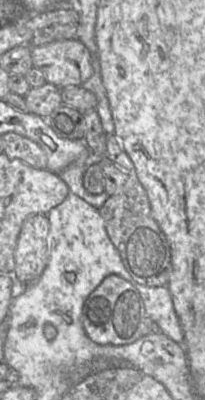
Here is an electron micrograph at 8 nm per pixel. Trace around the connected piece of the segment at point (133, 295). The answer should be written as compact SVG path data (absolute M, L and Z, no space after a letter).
M118 275L107 276L89 295L81 321L87 336L99 345L126 345L142 337L140 322L147 316L138 290Z

